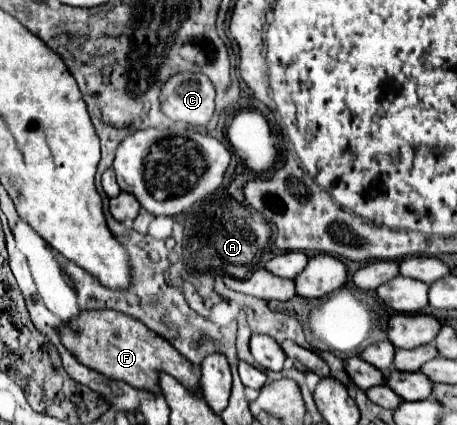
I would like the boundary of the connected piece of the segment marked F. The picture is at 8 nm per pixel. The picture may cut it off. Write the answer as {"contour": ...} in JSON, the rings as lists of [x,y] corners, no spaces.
{"contour":[[[84,310],[76,320],[60,328],[62,342],[74,356],[88,368],[96,368],[100,374],[116,380],[124,380],[130,386],[160,394],[158,376],[160,372],[166,372],[174,376],[180,384],[184,382],[188,390],[202,392],[200,378],[196,372],[196,366],[188,364],[172,344],[168,344],[162,336],[148,330],[138,320],[114,312],[114,310]]]}

